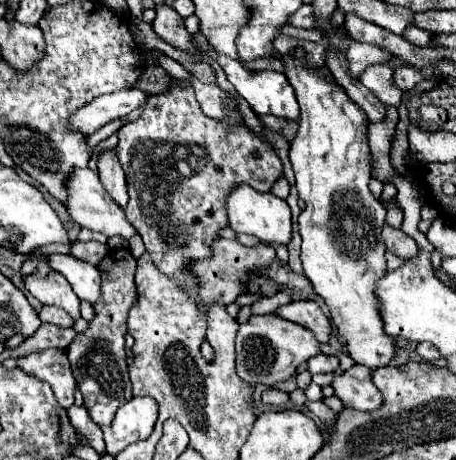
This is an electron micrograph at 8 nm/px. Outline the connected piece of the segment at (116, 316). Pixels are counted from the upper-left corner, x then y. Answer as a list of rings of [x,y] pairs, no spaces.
[[[110,249],[108,255],[98,263],[102,275],[102,295],[94,305],[94,319],[88,323],[84,333],[78,333],[76,339],[68,345],[68,359],[72,363],[72,373],[78,381],[78,389],[84,397],[84,407],[88,409],[90,419],[104,427],[112,423],[116,409],[124,401],[132,399],[132,383],[128,377],[124,335],[126,335],[126,317],[132,305],[136,305],[136,285],[134,271],[136,259],[128,249]]]

